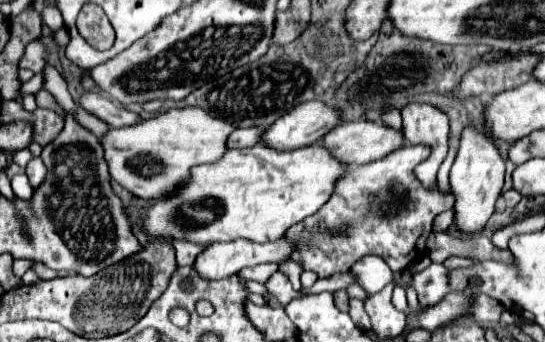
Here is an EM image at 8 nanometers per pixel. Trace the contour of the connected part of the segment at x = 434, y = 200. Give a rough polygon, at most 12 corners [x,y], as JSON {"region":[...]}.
{"region":[[424,144],[350,170],[288,230],[356,222],[352,238],[298,250],[320,278],[368,254],[392,270],[424,256],[452,190],[426,188]]}

